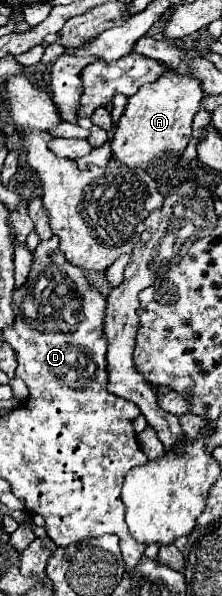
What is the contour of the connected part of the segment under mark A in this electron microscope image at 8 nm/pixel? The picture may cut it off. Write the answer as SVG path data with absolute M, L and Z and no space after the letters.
M167 71L151 85L143 85L125 107L125 113L119 119L117 131L111 139L113 159L125 167L133 169L151 169L159 161L175 161L183 155L191 139L191 121L203 99L203 89L195 77Z

